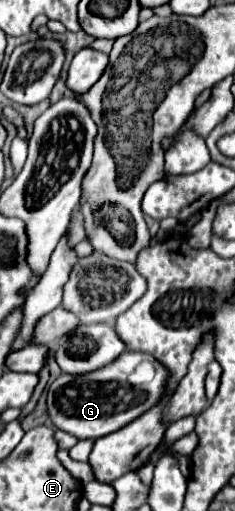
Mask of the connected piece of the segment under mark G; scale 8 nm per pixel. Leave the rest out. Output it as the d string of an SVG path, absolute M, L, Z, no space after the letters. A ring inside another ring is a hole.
M126 351L98 371L86 375L60 375L48 391L50 421L56 429L62 429L76 439L98 439L126 427L160 403L166 385L168 369L156 357L140 351Z

